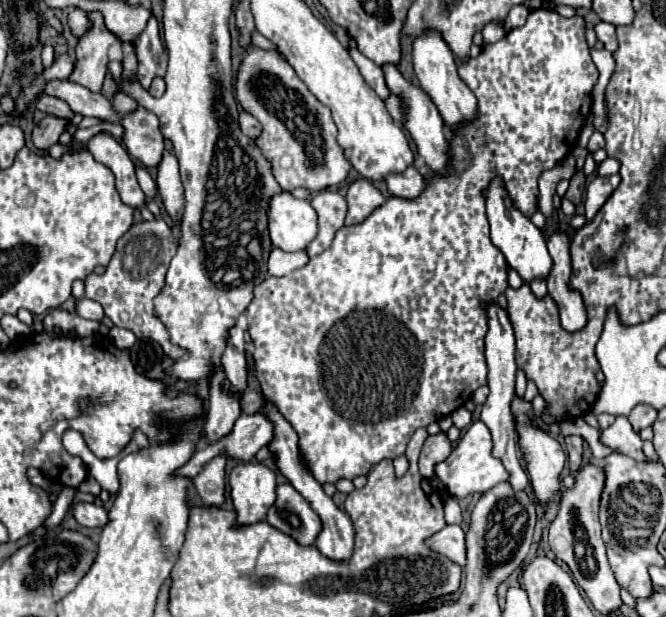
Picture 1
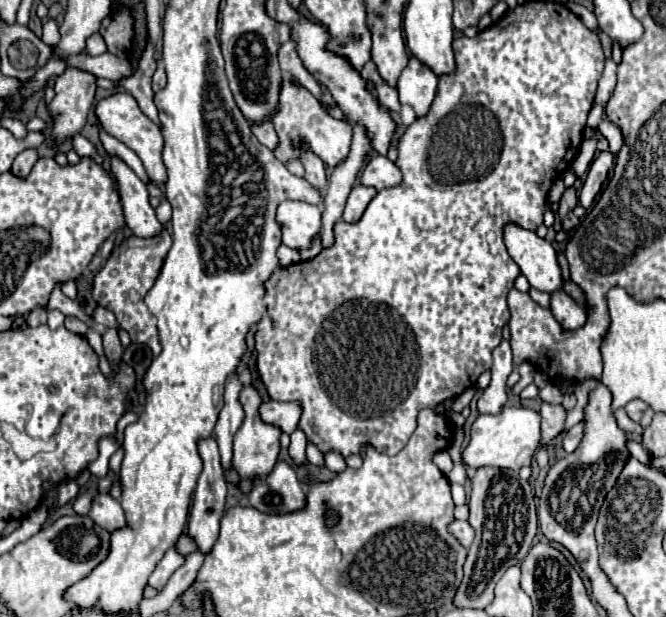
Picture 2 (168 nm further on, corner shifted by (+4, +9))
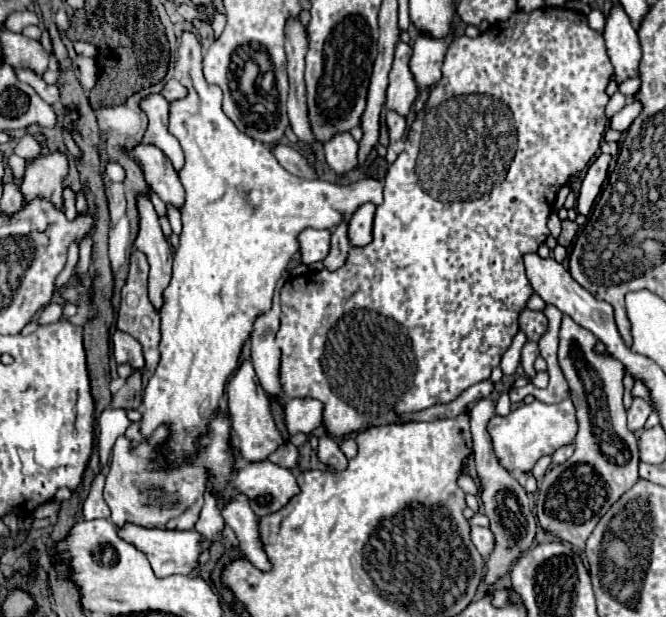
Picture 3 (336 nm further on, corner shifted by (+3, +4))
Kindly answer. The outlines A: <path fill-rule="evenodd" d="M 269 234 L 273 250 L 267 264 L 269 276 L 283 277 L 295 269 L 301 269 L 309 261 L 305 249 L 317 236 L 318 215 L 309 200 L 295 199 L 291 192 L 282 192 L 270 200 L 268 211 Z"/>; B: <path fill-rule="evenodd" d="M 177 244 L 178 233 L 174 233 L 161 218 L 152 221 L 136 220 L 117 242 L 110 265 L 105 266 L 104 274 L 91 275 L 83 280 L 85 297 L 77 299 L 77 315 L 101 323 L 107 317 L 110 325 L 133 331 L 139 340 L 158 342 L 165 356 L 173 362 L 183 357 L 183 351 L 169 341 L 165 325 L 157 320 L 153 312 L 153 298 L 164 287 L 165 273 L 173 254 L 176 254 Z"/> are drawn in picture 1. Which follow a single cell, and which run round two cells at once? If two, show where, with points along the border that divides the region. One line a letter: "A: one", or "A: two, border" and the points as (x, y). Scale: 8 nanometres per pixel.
A: two, border (273, 248), (281, 248), (287, 252), (304, 250)
B: two, border (85, 297), (95, 300), (101, 306), (106, 316)

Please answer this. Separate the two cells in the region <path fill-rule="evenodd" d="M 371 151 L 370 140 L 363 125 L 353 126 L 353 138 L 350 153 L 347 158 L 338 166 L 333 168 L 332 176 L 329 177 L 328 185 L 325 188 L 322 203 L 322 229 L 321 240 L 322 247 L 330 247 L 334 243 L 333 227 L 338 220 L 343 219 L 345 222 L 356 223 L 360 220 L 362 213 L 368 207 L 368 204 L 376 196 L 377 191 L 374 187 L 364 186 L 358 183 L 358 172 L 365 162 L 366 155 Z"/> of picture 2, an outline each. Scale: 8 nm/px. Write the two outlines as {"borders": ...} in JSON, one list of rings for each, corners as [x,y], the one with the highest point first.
{"borders":[[[[363,125],[353,126],[353,138],[350,153],[338,166],[333,168],[325,188],[322,203],[322,247],[330,247],[334,243],[333,227],[342,219],[346,199],[354,184],[358,182],[358,172],[371,151],[370,140]]],[[[358,182],[355,183],[350,194],[348,194],[348,199],[346,199],[342,219],[345,222],[356,223],[376,194],[377,191],[374,187],[364,186]]]]}

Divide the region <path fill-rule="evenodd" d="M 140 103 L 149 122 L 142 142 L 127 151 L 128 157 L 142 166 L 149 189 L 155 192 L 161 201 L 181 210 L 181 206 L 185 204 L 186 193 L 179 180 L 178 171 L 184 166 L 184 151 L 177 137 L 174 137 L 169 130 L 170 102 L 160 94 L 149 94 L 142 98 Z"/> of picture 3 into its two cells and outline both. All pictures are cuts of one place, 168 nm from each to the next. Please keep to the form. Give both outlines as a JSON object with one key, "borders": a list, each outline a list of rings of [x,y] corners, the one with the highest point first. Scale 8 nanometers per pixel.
{"borders":[[[[149,94],[140,103],[149,121],[142,142],[160,149],[169,158],[175,171],[181,171],[184,151],[177,137],[169,130],[170,102],[160,94]]],[[[143,142],[128,150],[127,154],[142,166],[149,189],[155,192],[161,201],[181,210],[181,206],[185,204],[186,193],[169,158],[157,147]]]]}

